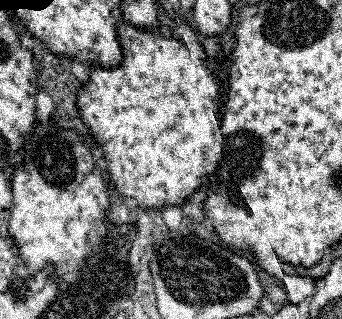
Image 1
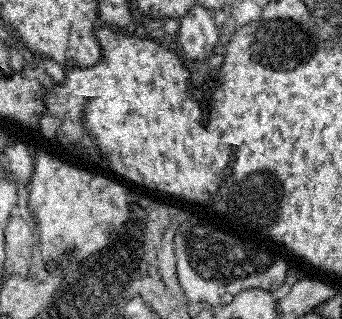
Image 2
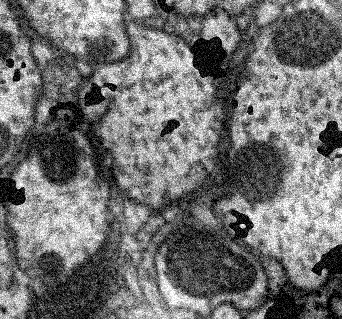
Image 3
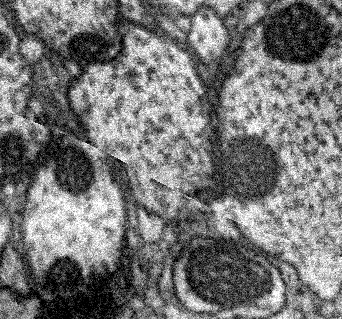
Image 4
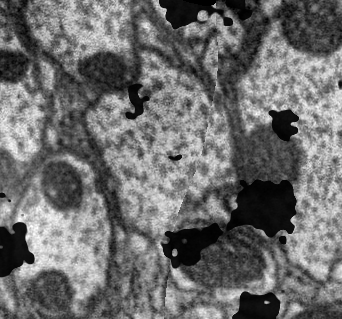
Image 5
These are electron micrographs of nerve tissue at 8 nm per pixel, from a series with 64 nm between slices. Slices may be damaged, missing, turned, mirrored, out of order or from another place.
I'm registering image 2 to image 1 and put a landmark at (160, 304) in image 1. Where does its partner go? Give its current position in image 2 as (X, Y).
(178, 279)

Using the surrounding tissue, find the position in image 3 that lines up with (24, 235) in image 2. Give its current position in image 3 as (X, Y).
(2, 244)

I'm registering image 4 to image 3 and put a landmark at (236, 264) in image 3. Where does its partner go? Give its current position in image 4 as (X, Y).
(250, 269)

